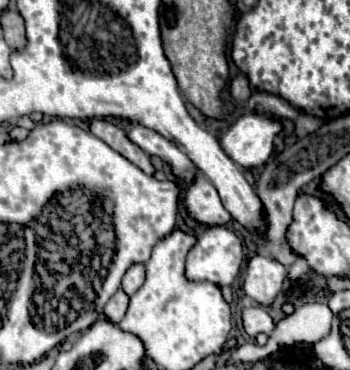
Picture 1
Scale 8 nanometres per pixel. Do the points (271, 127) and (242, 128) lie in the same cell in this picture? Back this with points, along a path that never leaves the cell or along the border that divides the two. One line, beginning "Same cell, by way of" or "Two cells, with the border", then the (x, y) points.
Same cell, by way of (254, 131)

